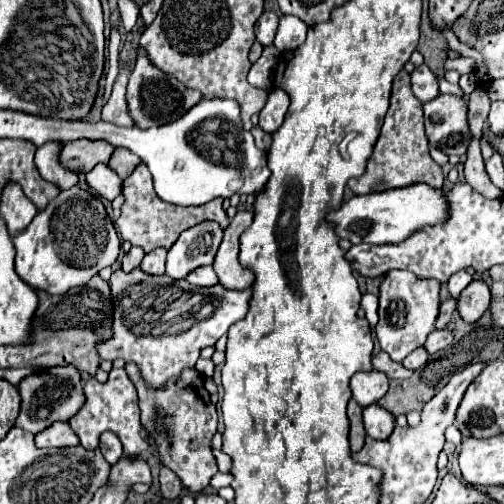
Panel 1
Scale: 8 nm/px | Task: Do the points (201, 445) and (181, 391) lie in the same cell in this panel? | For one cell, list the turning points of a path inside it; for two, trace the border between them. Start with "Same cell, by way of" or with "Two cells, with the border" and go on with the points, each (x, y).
Same cell, by way of (200, 420)

